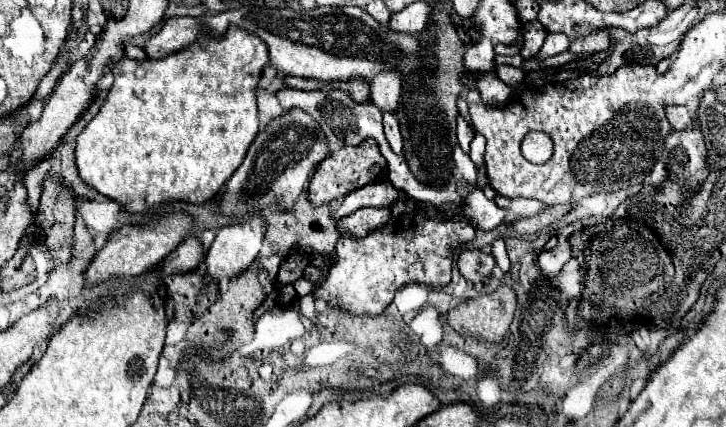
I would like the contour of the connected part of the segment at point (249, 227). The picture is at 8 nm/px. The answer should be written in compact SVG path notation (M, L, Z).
M251 215L241 223L221 227L207 251L207 275L215 281L235 277L245 271L259 255L265 233L265 219Z

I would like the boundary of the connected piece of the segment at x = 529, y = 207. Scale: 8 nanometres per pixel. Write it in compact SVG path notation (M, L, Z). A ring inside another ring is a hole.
M495 195L495 203L513 213L515 217L531 217L531 215L537 215L541 213L547 205L539 203L539 201L531 201L531 199L509 199L509 197L503 197L503 195Z

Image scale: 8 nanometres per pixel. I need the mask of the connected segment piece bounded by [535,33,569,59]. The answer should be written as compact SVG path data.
M547 33L547 39L535 57L545 59L545 57L553 57L561 53L561 43L569 43L569 37L565 33Z

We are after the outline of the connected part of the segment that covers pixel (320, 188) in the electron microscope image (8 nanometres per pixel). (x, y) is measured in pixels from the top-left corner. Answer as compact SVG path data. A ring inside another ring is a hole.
M365 139L357 147L341 147L339 151L333 151L327 159L323 159L309 183L309 199L319 205L319 203L329 203L337 197L343 197L351 193L353 189L359 189L367 183L377 181L383 175L383 169L387 167L387 161L383 159L375 139Z

